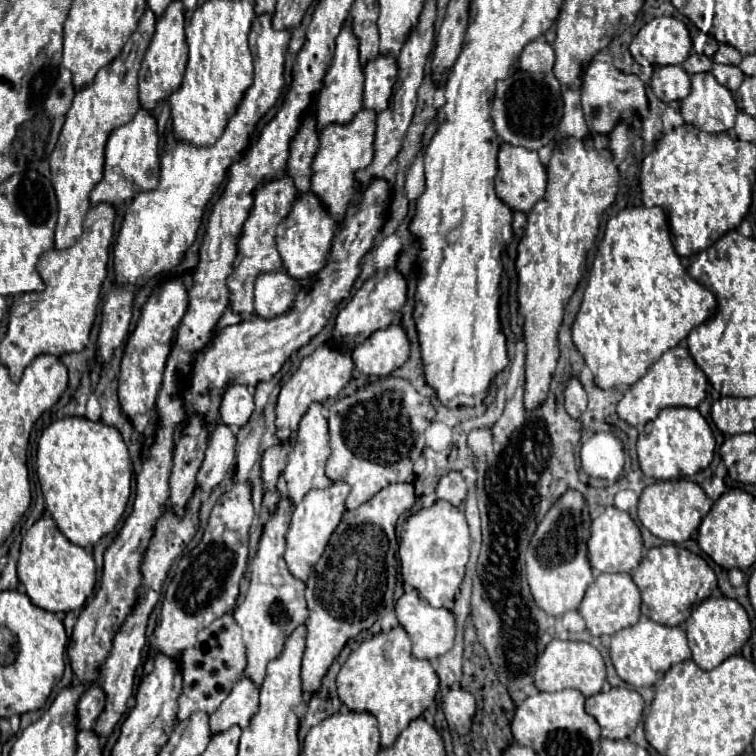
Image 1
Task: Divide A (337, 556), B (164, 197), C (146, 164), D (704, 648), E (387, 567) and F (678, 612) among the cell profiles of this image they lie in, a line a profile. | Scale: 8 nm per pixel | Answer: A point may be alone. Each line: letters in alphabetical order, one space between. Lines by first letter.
A E
B
C
D
F

